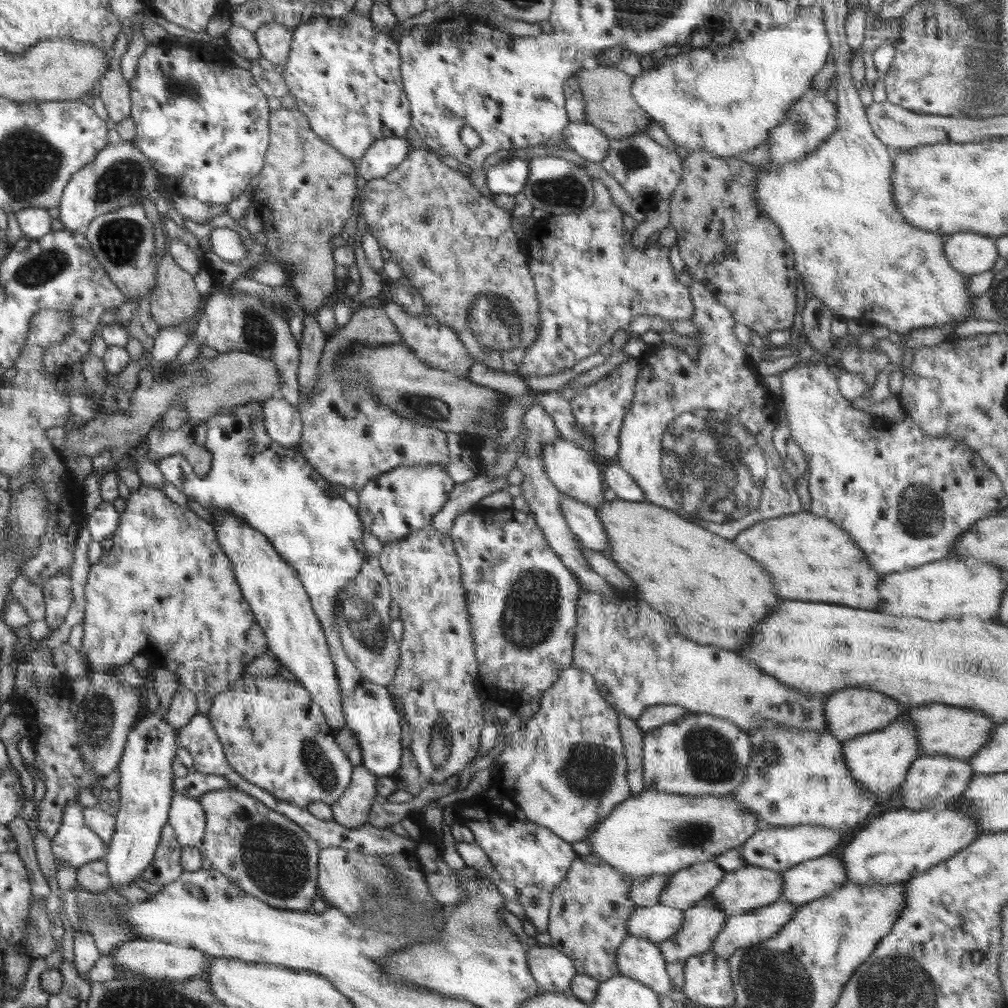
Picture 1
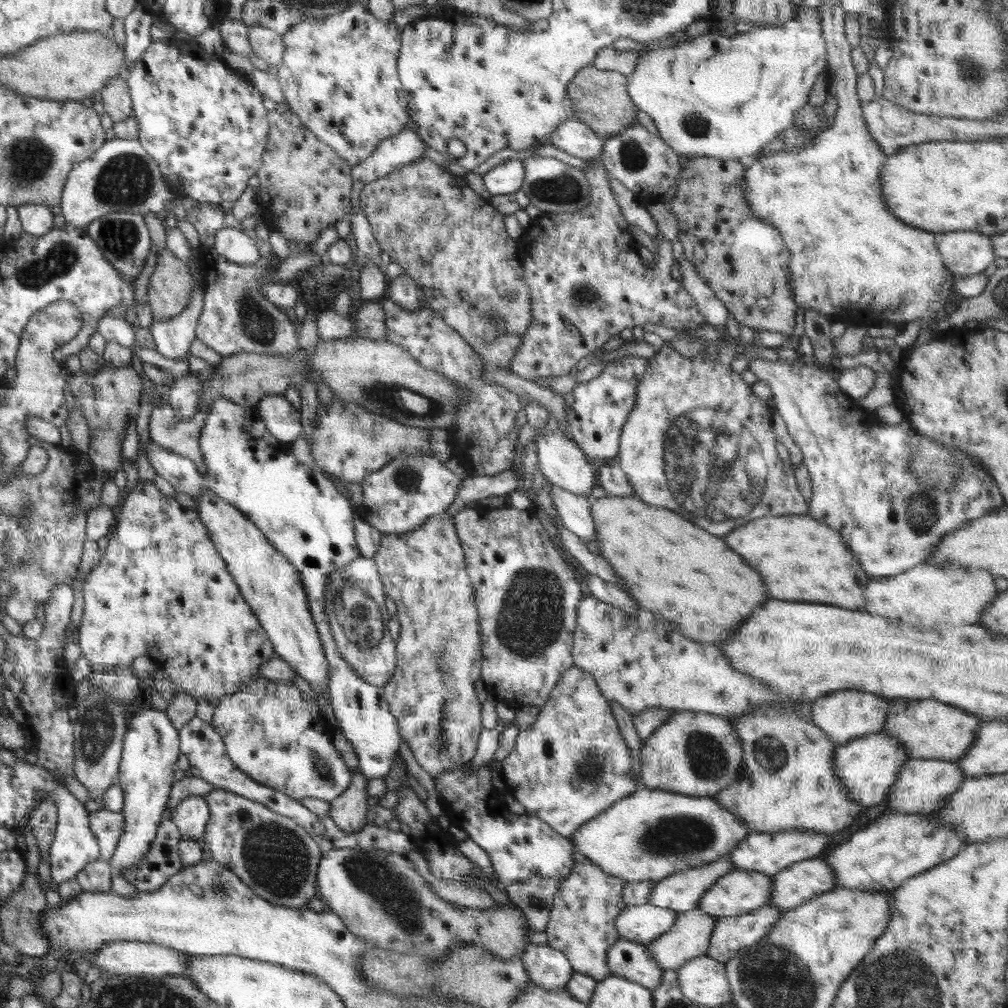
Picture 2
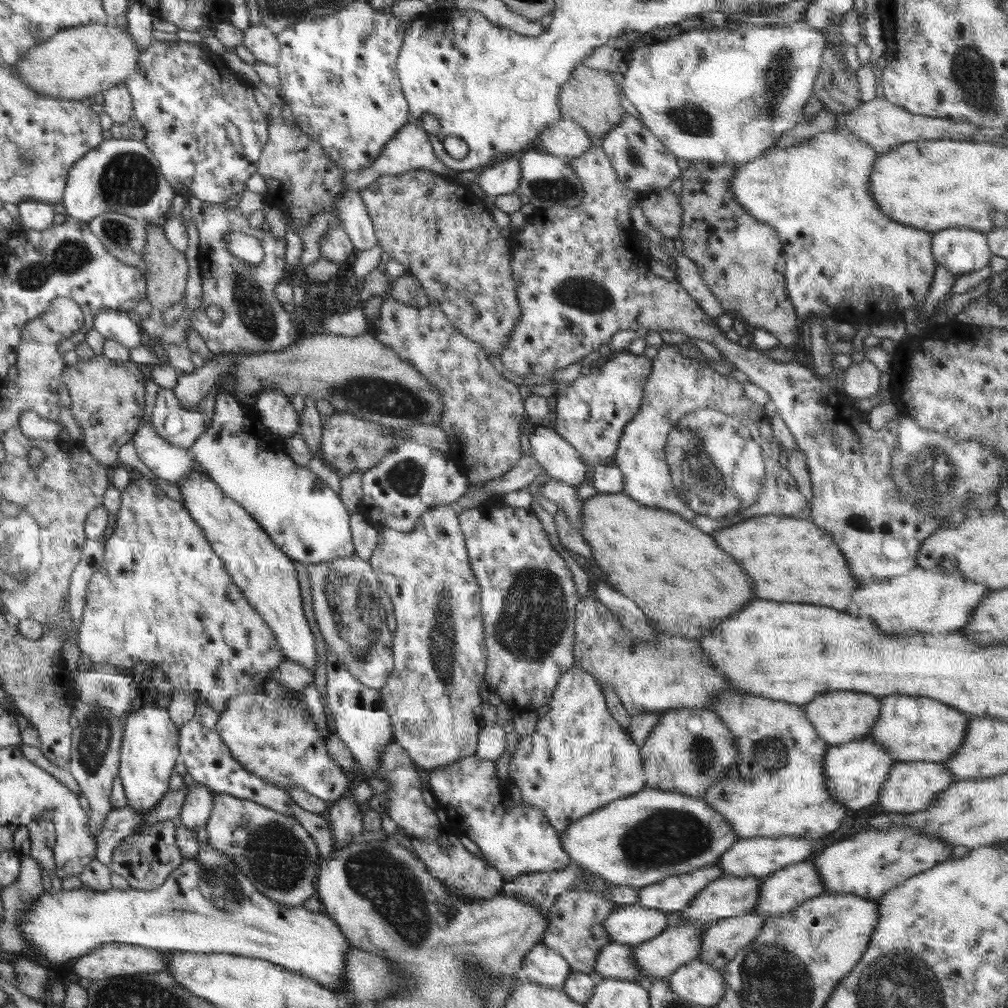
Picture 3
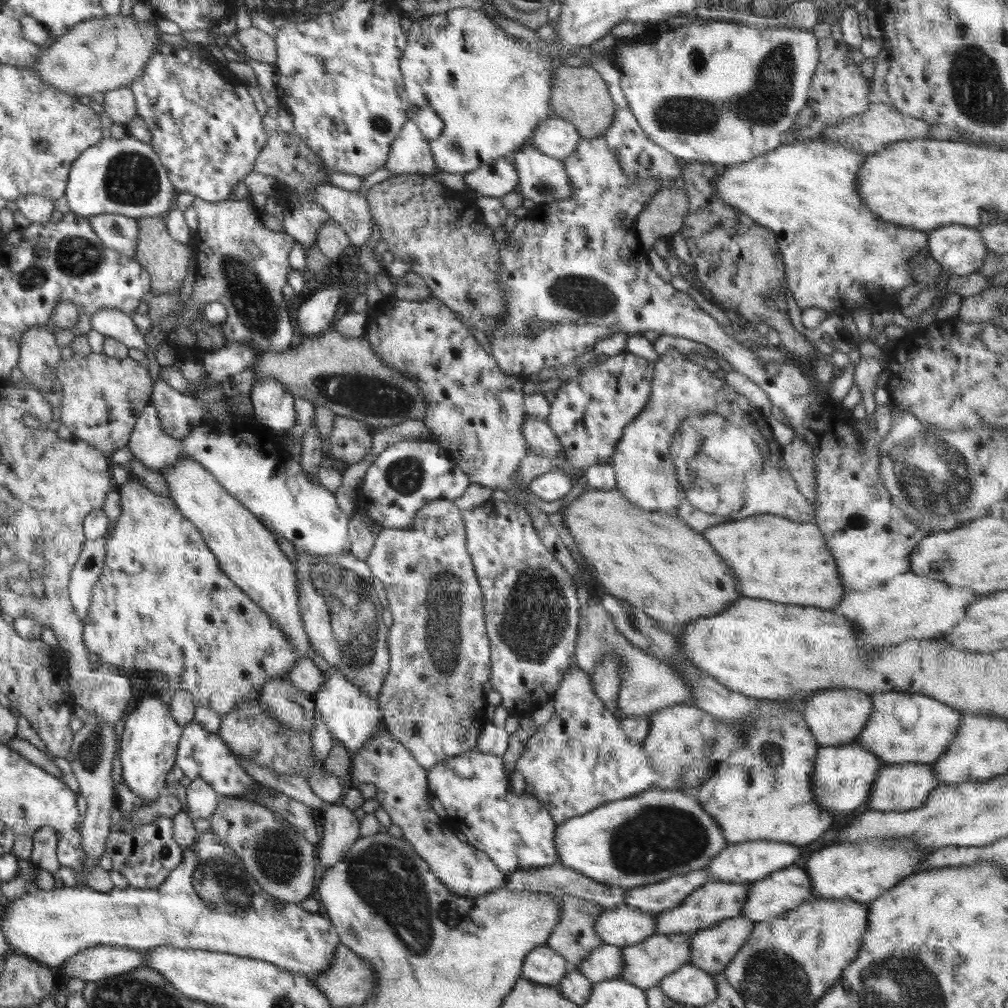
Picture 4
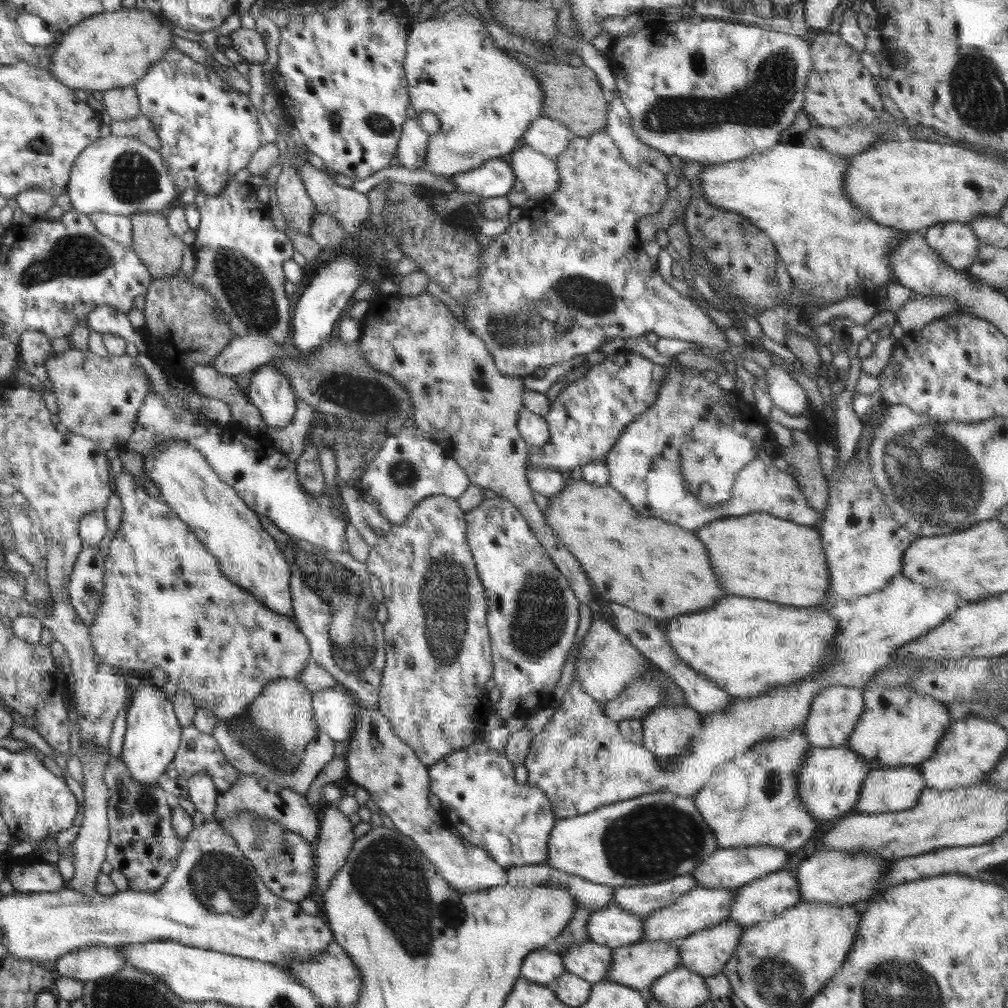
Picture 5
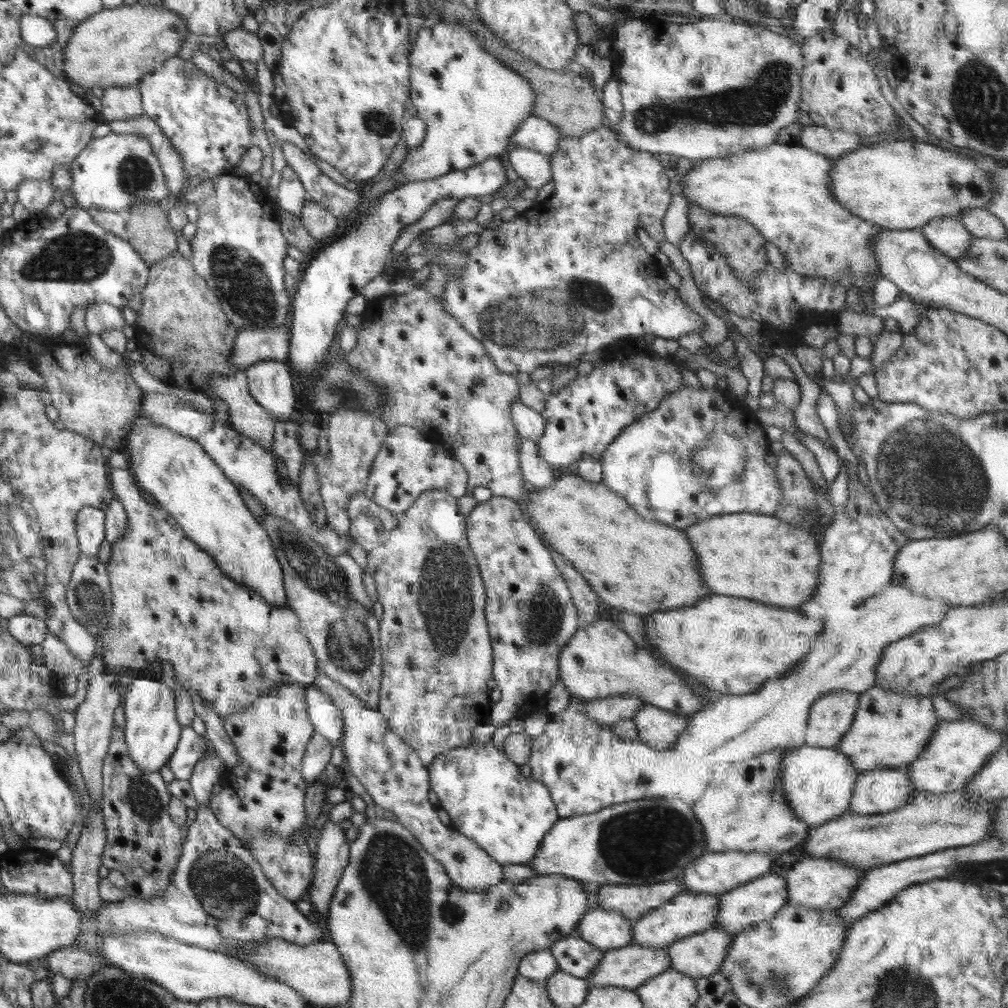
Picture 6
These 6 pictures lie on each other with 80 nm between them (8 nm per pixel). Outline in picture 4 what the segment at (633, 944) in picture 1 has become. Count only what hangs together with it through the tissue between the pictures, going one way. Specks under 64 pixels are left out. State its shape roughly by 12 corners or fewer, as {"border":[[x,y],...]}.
{"border":[[598,946],[571,969],[593,984],[620,979],[622,949]]}

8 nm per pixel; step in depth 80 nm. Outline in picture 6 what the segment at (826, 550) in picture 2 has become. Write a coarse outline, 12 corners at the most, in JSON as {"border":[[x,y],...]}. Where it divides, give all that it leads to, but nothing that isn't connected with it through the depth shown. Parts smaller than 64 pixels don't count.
{"border":[[772,515],[684,530],[714,594],[808,602],[814,534]]}

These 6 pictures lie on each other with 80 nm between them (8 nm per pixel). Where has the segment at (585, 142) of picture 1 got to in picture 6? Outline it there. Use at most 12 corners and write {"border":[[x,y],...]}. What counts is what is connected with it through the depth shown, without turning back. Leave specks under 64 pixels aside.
{"border":[[532,115],[512,136],[511,146],[550,156],[561,132]]}

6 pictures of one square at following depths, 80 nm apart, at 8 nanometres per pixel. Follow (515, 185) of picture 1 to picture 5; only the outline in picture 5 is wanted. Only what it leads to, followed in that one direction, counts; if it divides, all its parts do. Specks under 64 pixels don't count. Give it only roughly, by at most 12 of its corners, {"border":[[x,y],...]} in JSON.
{"border":[[507,158],[451,176],[458,192],[507,195],[517,177]]}

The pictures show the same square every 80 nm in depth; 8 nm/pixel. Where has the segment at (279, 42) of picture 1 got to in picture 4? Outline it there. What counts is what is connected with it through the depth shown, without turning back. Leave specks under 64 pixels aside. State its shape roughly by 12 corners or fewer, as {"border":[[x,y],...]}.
{"border":[[256,27],[235,31],[246,57],[276,63],[277,42]]}

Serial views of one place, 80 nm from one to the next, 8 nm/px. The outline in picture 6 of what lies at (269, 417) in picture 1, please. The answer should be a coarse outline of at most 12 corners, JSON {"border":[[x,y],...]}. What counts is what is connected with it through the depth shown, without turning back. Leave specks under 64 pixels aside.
{"border":[[283,361],[244,371],[254,400],[288,422],[296,396]]}

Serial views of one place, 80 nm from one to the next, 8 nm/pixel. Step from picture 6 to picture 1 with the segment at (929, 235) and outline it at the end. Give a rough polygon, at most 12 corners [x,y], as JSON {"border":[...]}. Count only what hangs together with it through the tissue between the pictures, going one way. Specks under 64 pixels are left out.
{"border":[[960,231],[943,251],[967,276],[989,271],[1000,258],[995,237]]}

